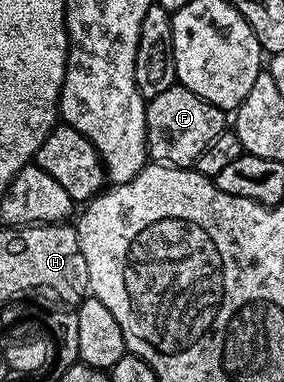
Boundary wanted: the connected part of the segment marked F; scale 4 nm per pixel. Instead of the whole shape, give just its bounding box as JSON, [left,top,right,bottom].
[146,85,226,168]

